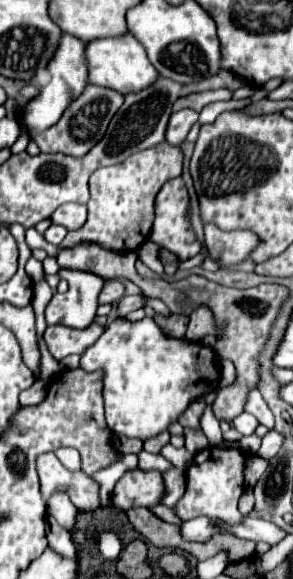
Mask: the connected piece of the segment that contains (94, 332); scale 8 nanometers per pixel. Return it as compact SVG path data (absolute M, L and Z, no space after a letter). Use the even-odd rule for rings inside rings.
M92 321L84 329L74 329L66 325L48 325L44 333L44 341L48 345L48 351L60 361L72 353L82 355L82 351L90 347L90 343L94 343L94 339L98 339L102 333L104 333L104 325L96 321Z

